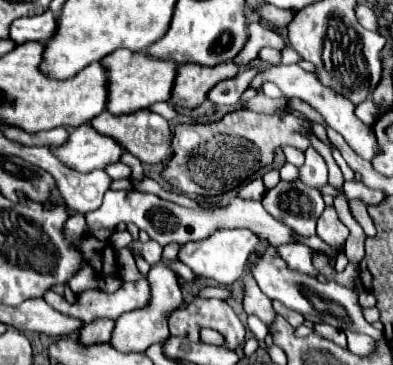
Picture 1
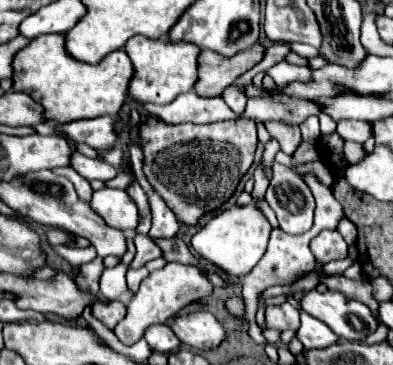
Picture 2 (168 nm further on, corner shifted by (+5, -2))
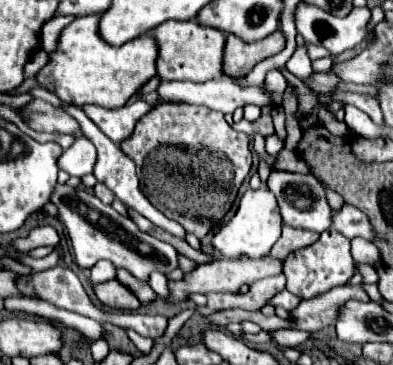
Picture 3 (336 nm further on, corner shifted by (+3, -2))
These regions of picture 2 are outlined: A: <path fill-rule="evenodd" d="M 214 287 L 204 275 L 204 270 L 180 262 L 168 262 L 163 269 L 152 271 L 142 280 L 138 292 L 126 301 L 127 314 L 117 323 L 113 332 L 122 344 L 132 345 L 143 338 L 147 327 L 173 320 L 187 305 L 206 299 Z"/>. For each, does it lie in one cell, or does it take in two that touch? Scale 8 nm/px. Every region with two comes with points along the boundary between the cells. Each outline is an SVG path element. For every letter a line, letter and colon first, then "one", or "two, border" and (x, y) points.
A: one

